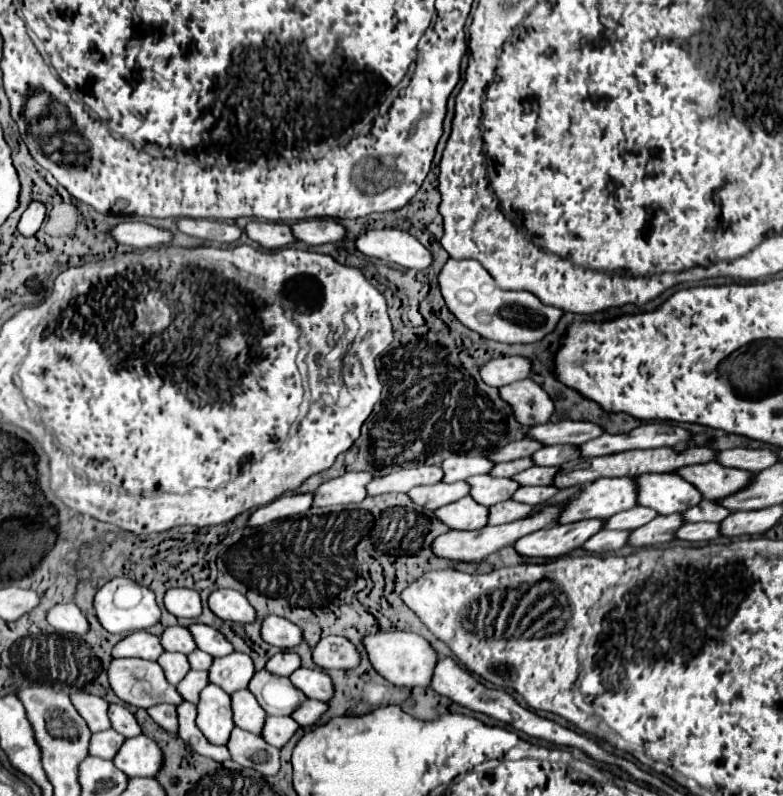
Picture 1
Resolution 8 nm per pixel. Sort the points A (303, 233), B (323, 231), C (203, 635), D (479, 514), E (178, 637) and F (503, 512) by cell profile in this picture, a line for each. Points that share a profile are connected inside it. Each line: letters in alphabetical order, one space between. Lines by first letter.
A B
C
D
E
F

